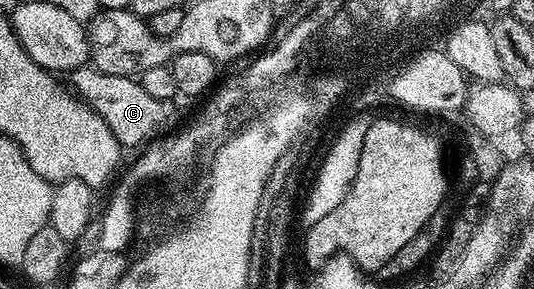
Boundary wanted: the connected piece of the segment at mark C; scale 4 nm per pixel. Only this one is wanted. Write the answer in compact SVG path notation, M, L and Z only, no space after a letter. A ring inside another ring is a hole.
M85 64L71 71L70 78L71 89L78 92L79 97L83 98L96 114L102 116L102 120L112 129L121 147L143 147L177 125L175 124L177 103L154 100L154 96L149 96L146 88L142 88L135 77L119 78L97 70L95 65Z

